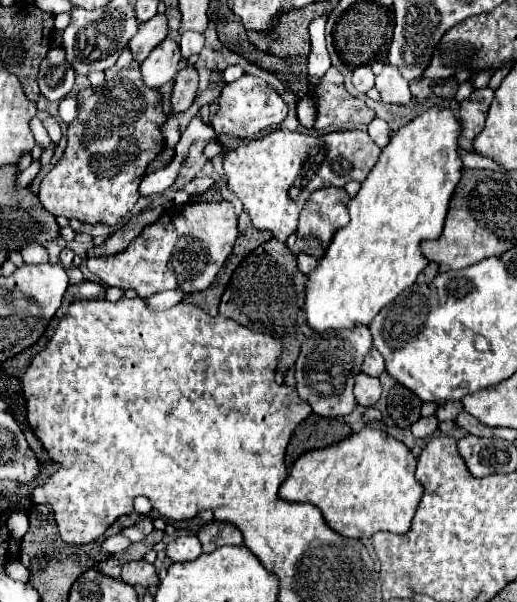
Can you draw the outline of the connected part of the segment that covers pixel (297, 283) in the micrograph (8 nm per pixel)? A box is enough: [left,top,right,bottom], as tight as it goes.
[219,238,311,382]

